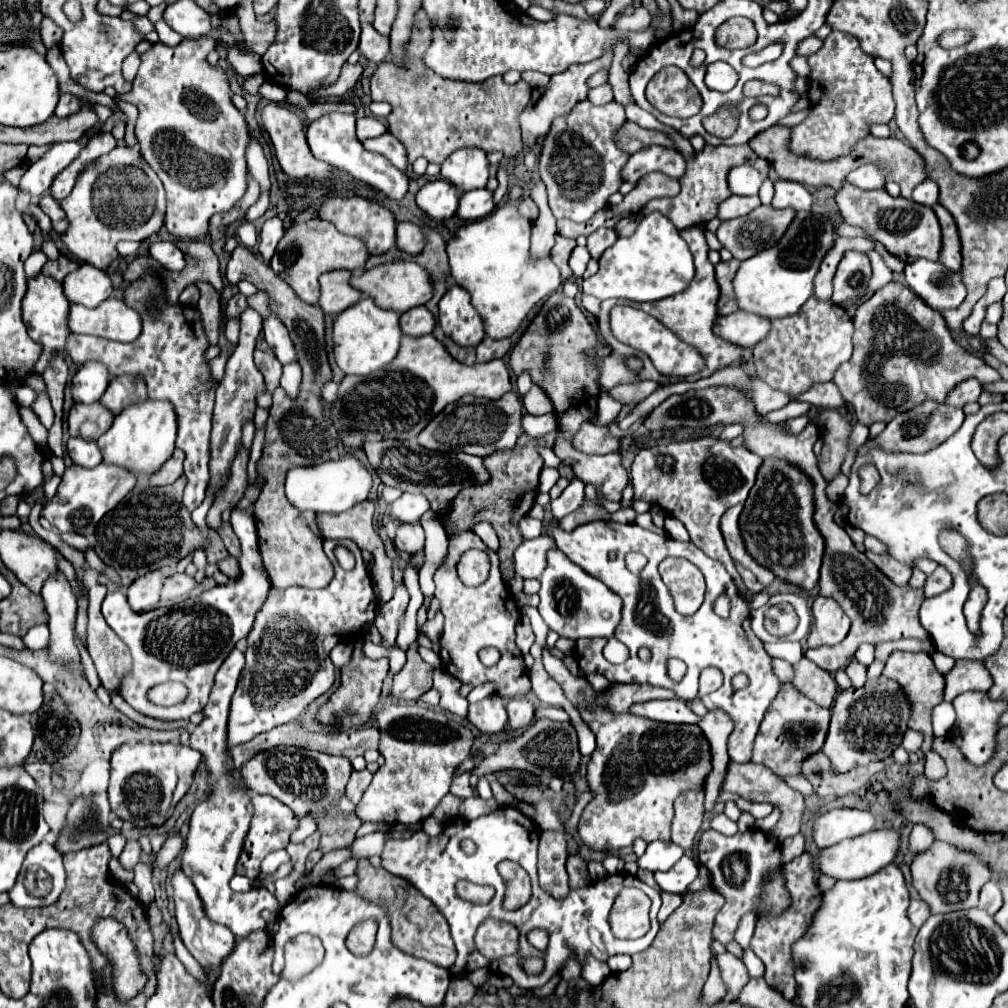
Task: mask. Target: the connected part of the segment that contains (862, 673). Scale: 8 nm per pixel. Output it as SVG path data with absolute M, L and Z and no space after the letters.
M852 659L850 661L850 665L846 667L846 675L850 677L850 681L852 681L852 687L862 687L864 683L866 683L866 667L864 665L860 665L856 659Z

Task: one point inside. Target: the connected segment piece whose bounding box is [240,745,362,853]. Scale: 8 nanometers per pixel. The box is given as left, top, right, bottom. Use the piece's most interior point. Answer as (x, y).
(308, 781)

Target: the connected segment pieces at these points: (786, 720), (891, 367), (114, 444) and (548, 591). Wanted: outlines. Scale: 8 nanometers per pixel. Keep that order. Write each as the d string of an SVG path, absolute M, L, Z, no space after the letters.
M784 683L778 697L766 711L752 749L752 763L768 767L778 777L802 775L802 763L820 751L830 723L830 709L820 707L806 695L798 693L792 683Z
M890 281L888 285L878 289L868 301L858 305L852 323L854 323L854 337L852 337L854 353L846 363L838 367L832 383L840 389L844 403L850 405L856 419L864 425L872 425L874 421L888 423L894 419L894 415L906 409L914 409L914 405L926 399L944 401L946 393L966 377L978 377L982 385L996 383L1002 379L1000 373L990 365L986 365L978 355L958 345L952 339L944 317L936 309L926 307L926 303L902 283Z
M146 399L142 403L126 405L116 415L112 427L104 435L100 435L98 445L102 449L104 463L114 463L134 473L152 475L172 457L176 433L178 433L178 415L174 411L174 405L170 401Z
M552 549L548 567L540 577L540 605L538 611L546 625L560 637L568 639L592 639L592 637L614 637L614 631L622 617L622 599L610 591L602 581L590 577L578 565L574 565L562 551Z

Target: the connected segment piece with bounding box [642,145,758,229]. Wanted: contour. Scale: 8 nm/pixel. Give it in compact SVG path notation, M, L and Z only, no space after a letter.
M704 145L702 151L694 151L692 157L684 157L684 159L686 159L686 173L680 177L680 185L682 185L680 193L670 199L654 199L654 201L646 203L642 209L642 215L650 215L652 211L660 211L678 229L698 227L698 225L704 225L710 219L714 219L718 215L718 205L732 195L732 191L728 187L730 169L734 165L746 165L746 163L754 165L758 155L754 153L754 149L750 149L750 145L736 145L736 147Z

